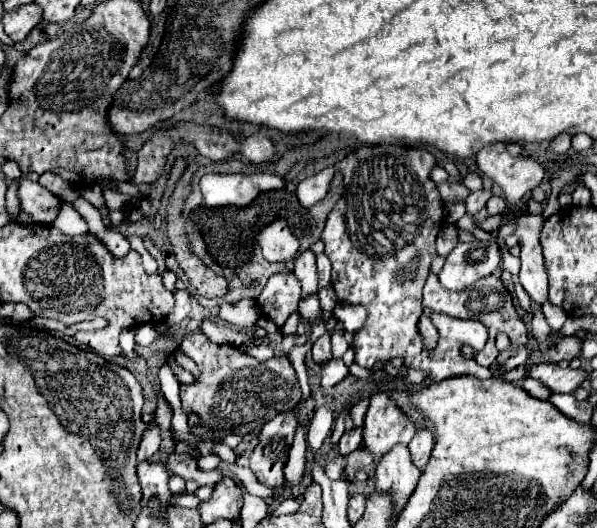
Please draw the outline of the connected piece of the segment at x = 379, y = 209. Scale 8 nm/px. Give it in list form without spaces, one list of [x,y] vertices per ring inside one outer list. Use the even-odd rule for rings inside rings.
[[[364,146],[348,154],[338,170],[344,176],[344,196],[336,202],[328,214],[326,228],[322,232],[322,242],[326,246],[326,256],[332,262],[332,286],[340,302],[360,304],[366,308],[364,326],[354,332],[356,364],[364,368],[374,368],[376,362],[384,364],[390,358],[402,358],[404,366],[428,372],[428,382],[438,382],[456,374],[472,374],[478,378],[490,378],[492,372],[476,364],[476,360],[466,360],[462,356],[462,342],[474,350],[484,350],[488,340],[488,328],[478,320],[456,320],[434,312],[430,320],[440,332],[438,348],[423,349],[421,338],[416,334],[416,322],[422,314],[422,288],[430,274],[430,262],[436,256],[436,234],[444,220],[444,204],[438,194],[438,186],[430,180],[430,170],[436,166],[436,158],[422,146],[404,150],[402,146]]]

